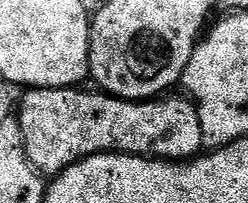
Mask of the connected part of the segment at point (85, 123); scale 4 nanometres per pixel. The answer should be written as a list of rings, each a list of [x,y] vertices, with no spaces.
[[[80,86],[75,88],[30,88],[23,93],[25,96],[22,97],[21,100],[19,97],[18,119],[21,126],[25,154],[28,156],[28,160],[33,168],[45,177],[55,177],[57,174],[64,172],[70,166],[74,166],[80,160],[85,160],[94,154],[102,154],[103,152],[125,152],[131,156],[150,156],[157,160],[175,160],[179,162],[182,160],[191,160],[205,151],[204,139],[202,138],[200,112],[196,109],[195,103],[193,103],[187,95],[179,94],[180,96],[172,96],[176,94],[168,94],[163,98],[137,102],[134,100],[121,100],[118,96],[109,96],[108,93],[103,90],[95,90],[96,92],[83,92],[84,90],[85,89]]]

